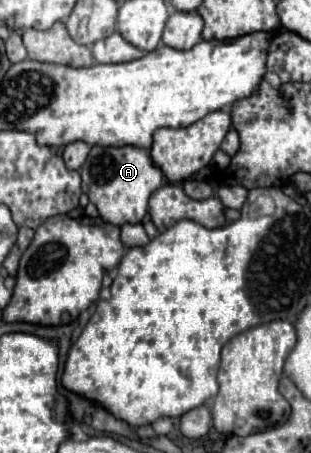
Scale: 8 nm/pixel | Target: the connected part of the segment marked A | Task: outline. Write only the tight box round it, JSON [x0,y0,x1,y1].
[81,146,163,226]

